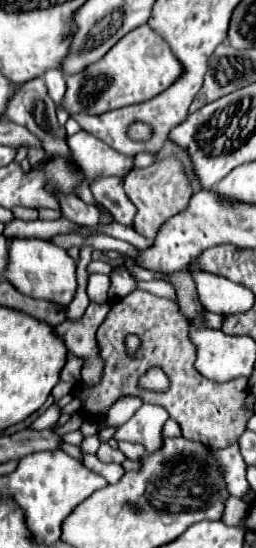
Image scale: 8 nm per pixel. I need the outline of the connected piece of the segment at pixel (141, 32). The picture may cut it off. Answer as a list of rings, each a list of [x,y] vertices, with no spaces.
[[[139,26],[131,30],[125,38],[121,38],[105,58],[87,66],[77,74],[65,76],[67,80],[67,94],[63,106],[71,112],[85,112],[85,114],[103,114],[113,110],[113,106],[131,106],[141,104],[163,90],[167,90],[177,78],[183,74],[183,64],[171,52],[169,44],[163,40],[159,32],[151,26]]]

